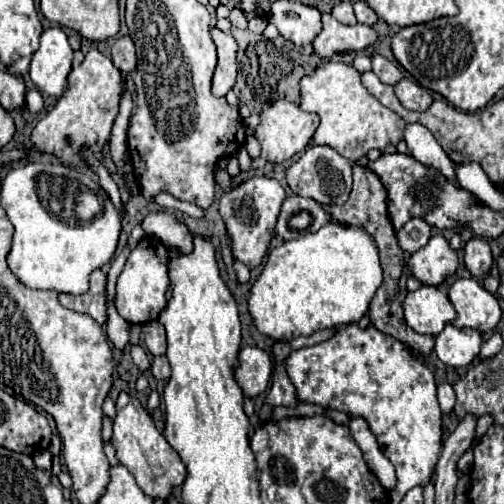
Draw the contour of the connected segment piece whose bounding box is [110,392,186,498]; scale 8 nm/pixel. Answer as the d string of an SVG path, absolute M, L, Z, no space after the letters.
M120 392L116 400L116 418L112 446L116 448L116 458L134 476L138 488L150 498L168 498L174 486L180 486L186 478L186 466L182 464L178 452L166 442L166 438L156 430L146 408L128 392Z

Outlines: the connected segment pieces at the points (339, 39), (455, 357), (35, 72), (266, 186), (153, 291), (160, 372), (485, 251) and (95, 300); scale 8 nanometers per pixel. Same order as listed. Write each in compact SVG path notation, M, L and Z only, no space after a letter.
M322 14L322 22L324 22L324 28L314 40L314 50L322 58L330 58L336 52L364 50L372 46L378 38L372 26L366 26L366 24L346 26L346 24L340 24L332 14Z
M448 324L436 336L436 354L448 366L468 366L474 362L482 346L482 336L472 328L456 328Z
M60 26L42 32L40 48L30 62L30 78L40 92L60 98L68 88L68 72L72 68L72 48Z
M254 176L220 198L220 216L226 222L226 230L232 240L232 254L238 262L246 264L248 268L262 264L274 238L274 224L284 198L286 190L280 186L280 182L266 176Z
M154 236L142 238L138 246L130 252L116 284L116 308L124 320L146 324L160 316L160 312L166 308L166 292L170 286L168 262L170 262L168 248L164 248L164 244Z
M156 356L152 362L152 374L156 380L168 380L170 378L170 364L166 356Z
M472 238L464 246L464 266L474 278L486 278L494 260L490 254L490 246L482 238Z
M94 270L90 276L90 288L88 292L80 296L72 294L60 294L60 304L74 310L92 316L98 324L106 322L106 276L100 270Z

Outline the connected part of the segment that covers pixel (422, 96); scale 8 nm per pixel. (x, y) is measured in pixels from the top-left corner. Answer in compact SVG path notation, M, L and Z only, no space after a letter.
M402 78L396 86L394 86L394 92L400 100L400 104L408 110L418 110L418 112L424 112L430 104L432 104L432 96L428 90L424 90L422 86L418 86L416 82L408 80L408 78Z

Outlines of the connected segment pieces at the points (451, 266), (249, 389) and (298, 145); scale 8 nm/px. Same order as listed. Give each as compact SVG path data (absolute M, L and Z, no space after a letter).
M432 236L424 248L414 252L408 260L414 278L420 284L442 284L458 268L458 256L448 246L444 236Z
M244 346L240 350L240 364L236 368L236 380L246 396L254 398L268 388L272 374L272 362L268 352L256 346Z
M274 100L270 102L264 112L260 114L260 124L256 126L256 140L260 142L262 148L262 158L274 164L280 164L284 160L290 160L298 152L306 150L308 144L312 142L312 136L318 128L318 116L304 112L298 104L288 102L288 100Z

